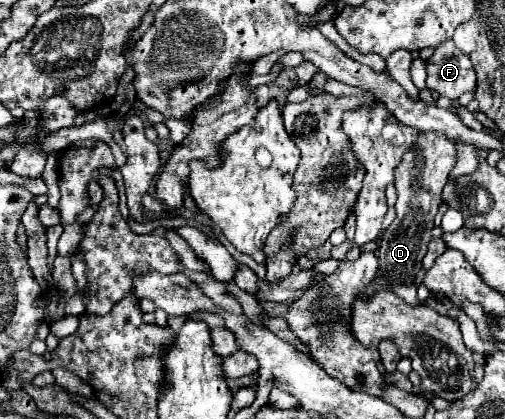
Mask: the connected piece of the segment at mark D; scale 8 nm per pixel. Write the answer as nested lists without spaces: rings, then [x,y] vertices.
[[[420,133],[416,139],[414,149],[406,153],[402,165],[396,169],[396,219],[384,231],[380,247],[378,247],[378,261],[380,261],[380,277],[390,285],[410,285],[414,283],[420,267],[422,257],[426,255],[426,245],[432,239],[434,229],[434,215],[442,203],[442,189],[448,181],[448,173],[454,167],[454,151],[456,145],[444,137],[442,133]]]

